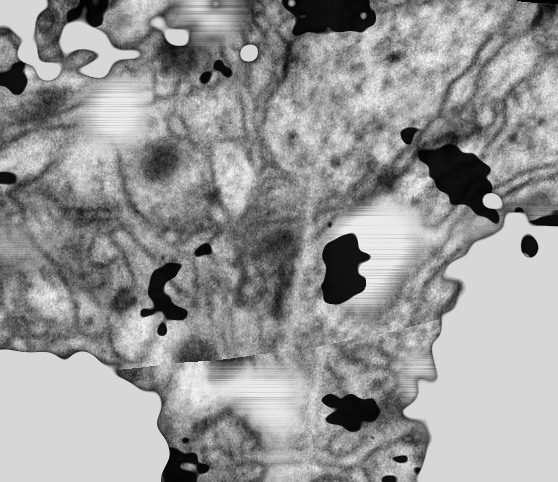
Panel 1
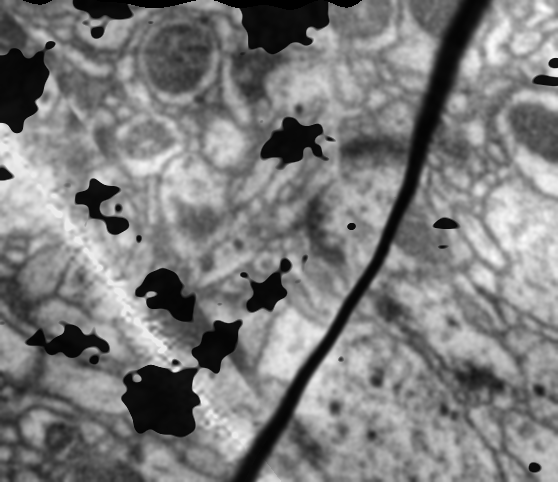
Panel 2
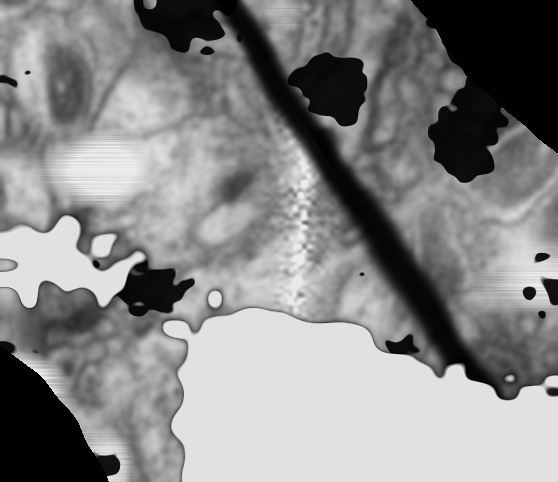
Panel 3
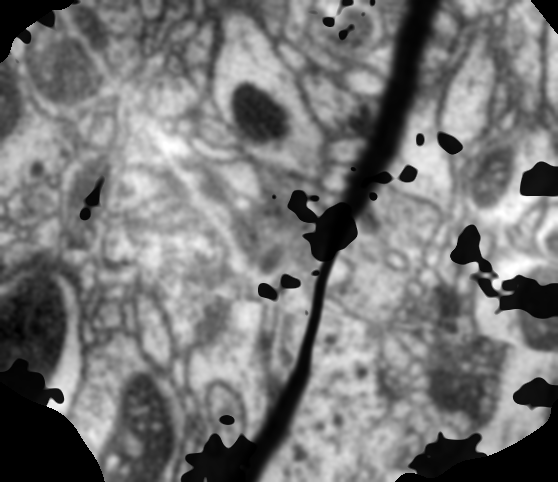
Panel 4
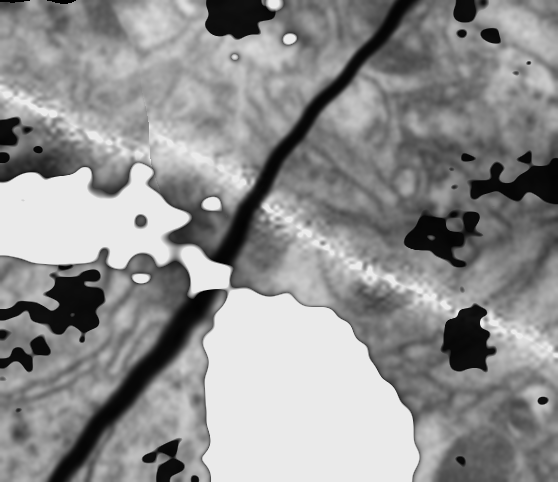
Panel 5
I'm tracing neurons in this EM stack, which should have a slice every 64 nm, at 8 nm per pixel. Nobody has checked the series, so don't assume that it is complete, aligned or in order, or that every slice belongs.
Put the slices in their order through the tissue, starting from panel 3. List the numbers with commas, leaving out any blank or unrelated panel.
3, 4, 1, 5, 2

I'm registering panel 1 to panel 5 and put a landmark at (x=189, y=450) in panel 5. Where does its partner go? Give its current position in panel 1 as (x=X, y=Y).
(x=376, y=56)

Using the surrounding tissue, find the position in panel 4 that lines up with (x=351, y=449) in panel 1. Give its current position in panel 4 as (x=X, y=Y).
(x=94, y=129)

